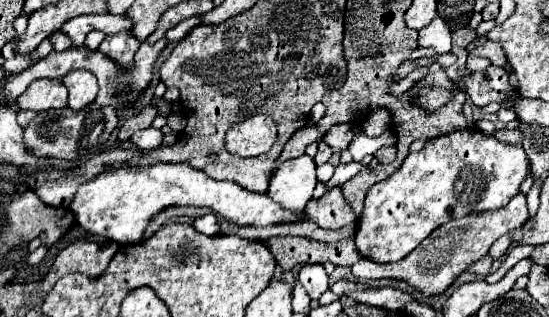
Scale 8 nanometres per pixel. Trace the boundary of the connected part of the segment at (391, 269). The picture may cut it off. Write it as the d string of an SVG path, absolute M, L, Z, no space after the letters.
M518 193L516 197L512 197L512 201L506 207L502 207L498 211L468 215L464 219L450 219L448 223L434 229L430 233L430 237L424 243L420 243L410 255L406 255L400 263L396 261L396 263L378 265L378 263L362 257L350 269L352 269L352 275L360 281L366 281L366 279L400 279L400 281L406 281L416 291L424 293L426 297L442 295L456 281L458 275L462 275L472 263L476 263L478 259L482 259L488 253L488 249L492 247L492 243L498 237L510 233L512 229L518 229L520 225L524 225L526 219L528 219L526 197L522 193Z

